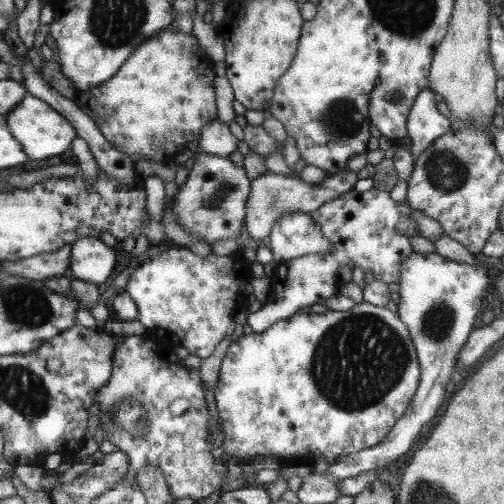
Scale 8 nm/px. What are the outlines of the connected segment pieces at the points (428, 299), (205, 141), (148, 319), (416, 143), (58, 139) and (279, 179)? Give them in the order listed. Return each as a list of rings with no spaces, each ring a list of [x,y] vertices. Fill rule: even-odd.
[[[413,251],[403,259],[398,271],[399,302],[397,312],[400,320],[409,329],[410,340],[417,350],[421,378],[406,412],[403,412],[398,422],[391,427],[385,438],[374,447],[365,448],[351,454],[339,456],[333,464],[329,464],[323,474],[333,481],[357,476],[361,472],[382,468],[391,464],[401,454],[407,452],[421,432],[423,424],[429,422],[437,408],[443,402],[445,386],[450,386],[451,372],[459,350],[465,346],[473,330],[473,320],[481,310],[481,300],[489,289],[489,268],[491,262],[483,260],[481,266],[470,266],[452,261],[437,253],[417,253]]]
[[[215,116],[213,121],[205,124],[197,139],[198,152],[228,157],[237,149],[237,138],[231,134],[228,126],[221,123]]]
[[[186,247],[167,249],[140,263],[125,291],[135,300],[137,319],[147,332],[203,360],[235,328],[233,312],[241,302],[241,292],[231,266],[245,266],[239,252],[228,256],[214,256],[211,252],[202,258]]]
[[[429,87],[423,88],[415,96],[406,120],[411,156],[415,159],[435,138],[452,130],[454,126],[452,119],[442,110],[437,94],[433,94]]]
[[[31,93],[19,103],[19,106],[8,116],[13,136],[21,142],[23,150],[31,160],[47,160],[51,156],[65,154],[71,148],[71,142],[79,137],[75,126],[62,113],[57,112],[47,101],[33,96]]]
[[[352,170],[340,171],[325,177],[317,184],[307,184],[297,177],[286,177],[279,174],[265,173],[250,182],[249,194],[245,200],[245,230],[253,241],[267,238],[274,221],[284,214],[301,212],[309,214],[325,202],[337,198],[352,189],[357,180]]]

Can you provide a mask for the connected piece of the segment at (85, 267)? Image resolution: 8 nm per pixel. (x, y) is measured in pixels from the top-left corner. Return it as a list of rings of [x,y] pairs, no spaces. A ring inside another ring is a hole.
[[[80,238],[73,245],[71,257],[74,277],[104,288],[118,271],[115,251],[99,238]]]

